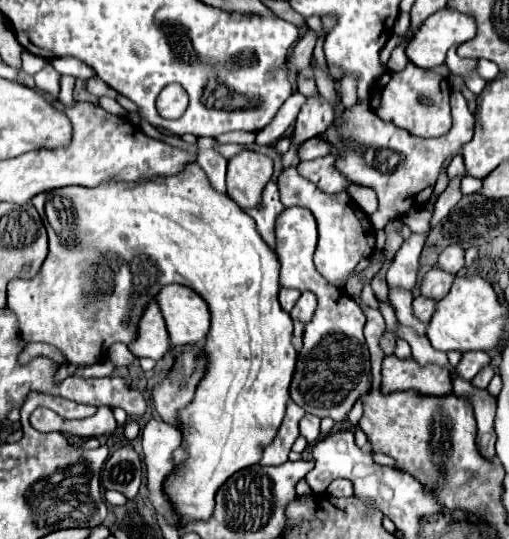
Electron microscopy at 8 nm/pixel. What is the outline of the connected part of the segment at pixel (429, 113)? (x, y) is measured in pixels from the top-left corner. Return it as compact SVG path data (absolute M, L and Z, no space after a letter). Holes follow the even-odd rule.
M408 62L402 72L386 72L378 78L378 84L374 84L374 90L370 92L370 106L384 122L392 122L394 126L408 130L414 136L436 138L436 136L444 136L452 128L448 78L436 74L434 70L420 68L412 62ZM424 90L428 90L428 96L432 98L430 106L422 106L418 102Z

